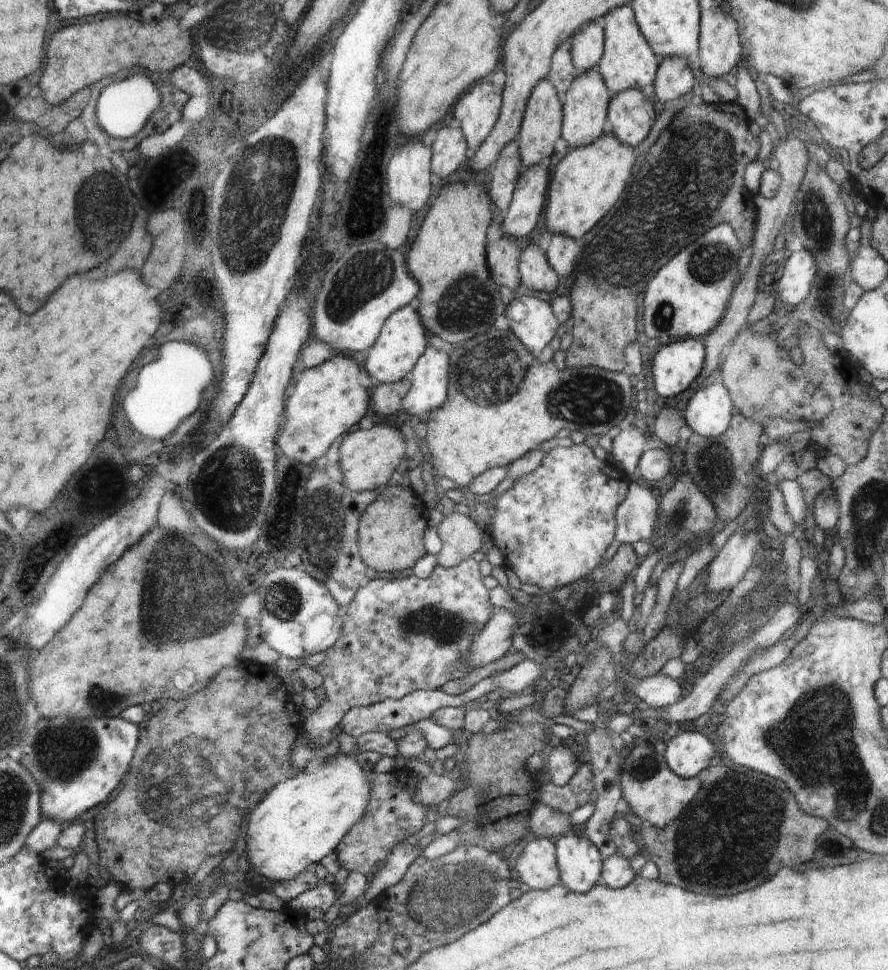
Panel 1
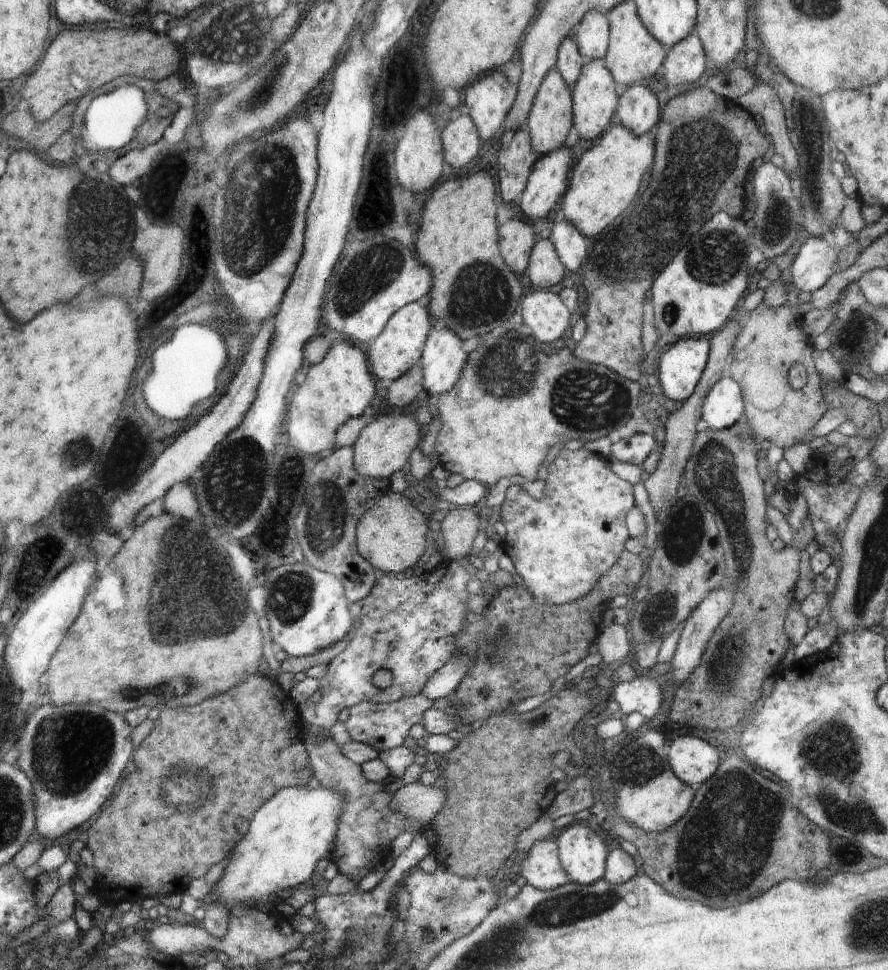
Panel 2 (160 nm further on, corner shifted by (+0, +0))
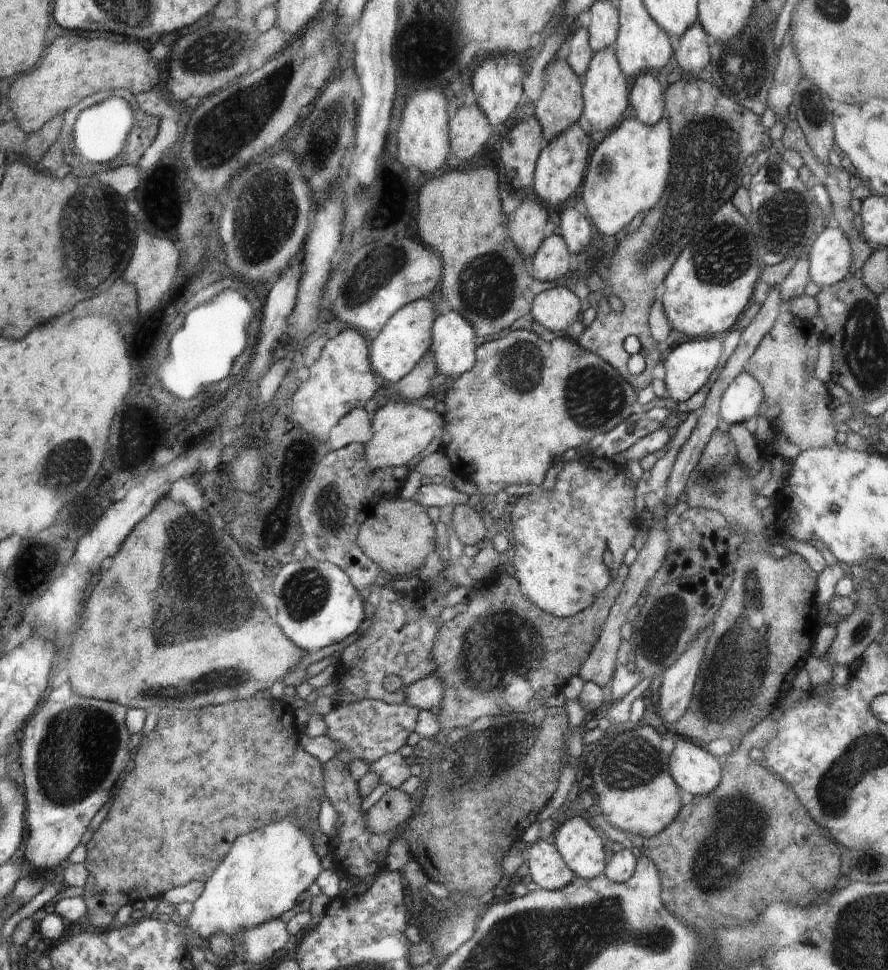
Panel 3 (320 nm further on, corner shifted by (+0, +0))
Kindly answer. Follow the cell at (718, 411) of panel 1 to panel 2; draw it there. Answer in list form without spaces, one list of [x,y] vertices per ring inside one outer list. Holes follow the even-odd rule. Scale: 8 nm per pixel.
[[[727,374],[709,390],[702,407],[701,426],[709,433],[730,428],[744,414],[743,392]]]

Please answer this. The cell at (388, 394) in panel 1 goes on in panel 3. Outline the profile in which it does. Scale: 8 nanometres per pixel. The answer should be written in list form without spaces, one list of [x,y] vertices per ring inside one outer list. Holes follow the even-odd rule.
[[[428,353],[406,377],[399,380],[402,400],[411,402],[430,392],[430,386],[433,386],[432,380],[434,380],[434,376],[438,376],[436,365],[438,363],[435,361],[435,355]]]

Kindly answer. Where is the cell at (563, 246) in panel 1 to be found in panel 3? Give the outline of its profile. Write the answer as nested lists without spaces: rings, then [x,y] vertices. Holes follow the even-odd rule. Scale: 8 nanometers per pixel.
[[[566,208],[560,216],[560,234],[567,243],[569,251],[578,254],[592,236],[592,222],[581,208]]]

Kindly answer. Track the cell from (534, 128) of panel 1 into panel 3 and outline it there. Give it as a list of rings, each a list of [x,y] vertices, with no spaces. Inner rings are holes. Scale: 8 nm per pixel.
[[[565,58],[554,59],[543,72],[545,85],[540,99],[535,104],[535,115],[540,122],[543,122],[546,134],[549,134],[549,141],[560,133],[570,129],[574,122],[582,116],[582,93],[580,78],[572,70],[572,67]]]

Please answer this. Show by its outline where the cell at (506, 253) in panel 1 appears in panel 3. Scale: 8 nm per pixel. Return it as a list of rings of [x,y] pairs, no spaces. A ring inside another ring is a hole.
[[[531,197],[525,198],[518,210],[508,214],[508,218],[512,218],[511,241],[524,256],[534,257],[544,242],[544,226],[548,224],[548,214],[538,201],[534,202]]]

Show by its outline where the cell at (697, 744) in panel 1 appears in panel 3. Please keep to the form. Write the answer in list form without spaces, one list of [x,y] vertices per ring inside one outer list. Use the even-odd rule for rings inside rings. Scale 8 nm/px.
[[[685,738],[675,742],[672,753],[669,755],[669,771],[672,778],[675,779],[680,790],[690,796],[710,794],[721,781],[721,767],[717,757],[711,755],[706,748],[698,747],[692,741],[686,741]]]

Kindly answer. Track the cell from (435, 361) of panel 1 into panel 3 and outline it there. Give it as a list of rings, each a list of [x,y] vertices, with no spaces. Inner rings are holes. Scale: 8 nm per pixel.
[[[449,311],[436,318],[432,329],[432,354],[439,365],[441,378],[468,372],[474,366],[476,334],[474,326],[459,312]]]

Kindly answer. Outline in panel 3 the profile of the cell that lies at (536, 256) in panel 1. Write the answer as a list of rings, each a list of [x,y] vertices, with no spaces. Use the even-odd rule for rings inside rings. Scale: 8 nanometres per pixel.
[[[554,233],[534,254],[532,274],[542,282],[558,280],[570,272],[570,251],[562,234]]]

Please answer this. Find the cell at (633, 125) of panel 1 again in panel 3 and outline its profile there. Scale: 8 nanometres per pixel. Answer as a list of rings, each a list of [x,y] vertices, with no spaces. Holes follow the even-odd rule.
[[[652,73],[635,77],[631,90],[632,115],[644,124],[654,126],[664,114],[664,96]]]

